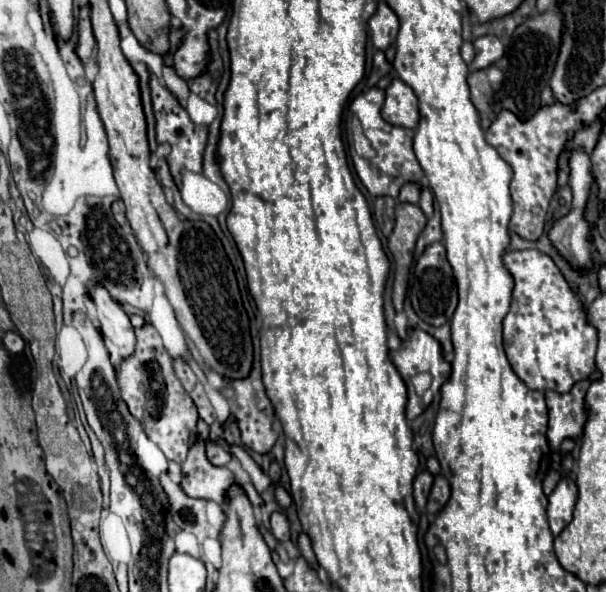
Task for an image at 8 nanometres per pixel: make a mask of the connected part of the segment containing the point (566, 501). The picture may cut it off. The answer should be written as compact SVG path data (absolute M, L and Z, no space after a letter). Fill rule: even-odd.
M562 478L556 490L548 496L548 522L554 536L558 536L572 520L572 512L576 506L578 488L570 478Z

